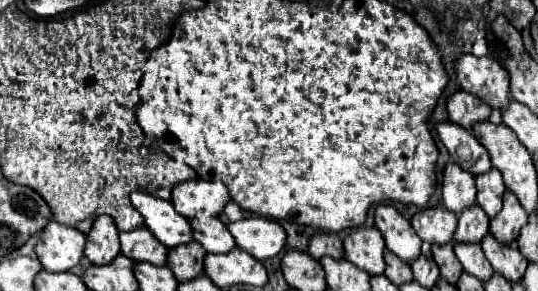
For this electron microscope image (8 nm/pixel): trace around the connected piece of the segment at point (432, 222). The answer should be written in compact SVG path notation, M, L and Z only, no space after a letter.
M434 205L434 207L416 211L414 217L410 219L410 223L422 241L436 243L436 245L452 243L454 231L458 225L456 215L448 209L444 209L442 205Z

